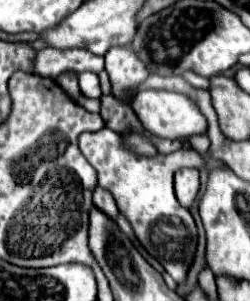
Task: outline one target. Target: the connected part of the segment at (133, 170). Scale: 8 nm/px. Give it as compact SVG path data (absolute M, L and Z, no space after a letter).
M108 127L96 133L84 133L80 137L80 151L98 171L98 183L114 195L118 209L132 223L132 229L142 247L162 263L162 267L176 283L184 283L190 263L194 263L198 229L190 211L184 209L174 195L172 177L176 169L189 167L200 170L204 165L200 154L194 149L180 147L178 151L168 155L138 155L136 151L130 151L126 147L126 141L120 133Z

